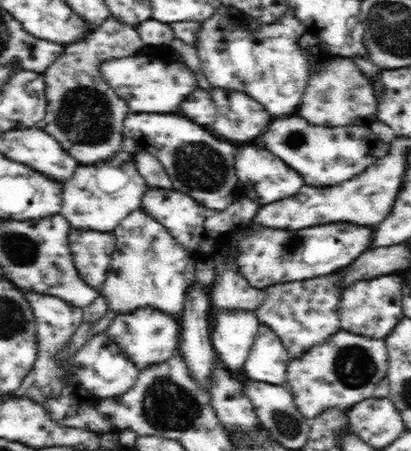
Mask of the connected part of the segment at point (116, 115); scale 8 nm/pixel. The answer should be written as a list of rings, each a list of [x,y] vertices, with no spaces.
[[[110,16],[84,40],[66,46],[62,56],[42,72],[44,80],[48,80],[48,88],[44,84],[48,114],[44,116],[44,122],[40,122],[40,128],[52,134],[79,164],[107,161],[114,156],[114,152],[124,152],[124,142],[128,142],[124,130],[124,119],[129,113],[128,104],[112,92],[98,64],[108,58],[136,56],[142,46],[144,44],[132,26],[124,26]]]

